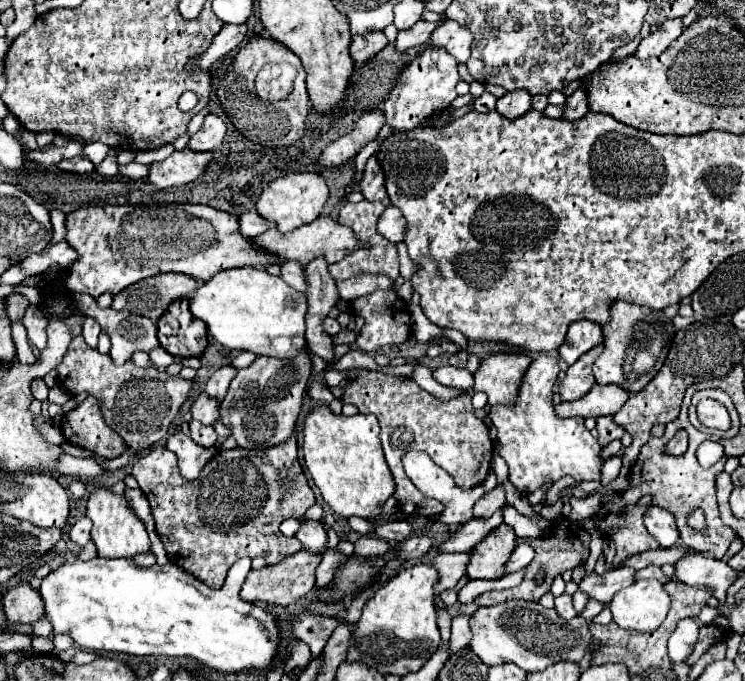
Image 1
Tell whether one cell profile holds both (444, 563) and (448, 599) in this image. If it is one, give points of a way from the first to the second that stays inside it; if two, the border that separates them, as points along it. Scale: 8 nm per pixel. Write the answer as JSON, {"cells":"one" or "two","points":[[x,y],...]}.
{"cells":"two","points":[[447,608],[440,597],[441,593],[443,591],[446,591],[447,589],[454,588],[459,583],[461,578],[464,575],[466,575]]}

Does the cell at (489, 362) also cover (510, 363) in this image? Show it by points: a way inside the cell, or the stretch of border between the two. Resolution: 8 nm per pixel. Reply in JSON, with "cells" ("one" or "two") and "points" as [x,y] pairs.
{"cells":"one","points":[[500,365]]}

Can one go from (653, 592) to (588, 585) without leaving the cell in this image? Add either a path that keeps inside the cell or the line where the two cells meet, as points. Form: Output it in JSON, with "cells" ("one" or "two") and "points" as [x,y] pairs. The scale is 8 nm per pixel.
{"cells":"two","points":[[608,606],[614,594],[633,584],[635,579]]}

